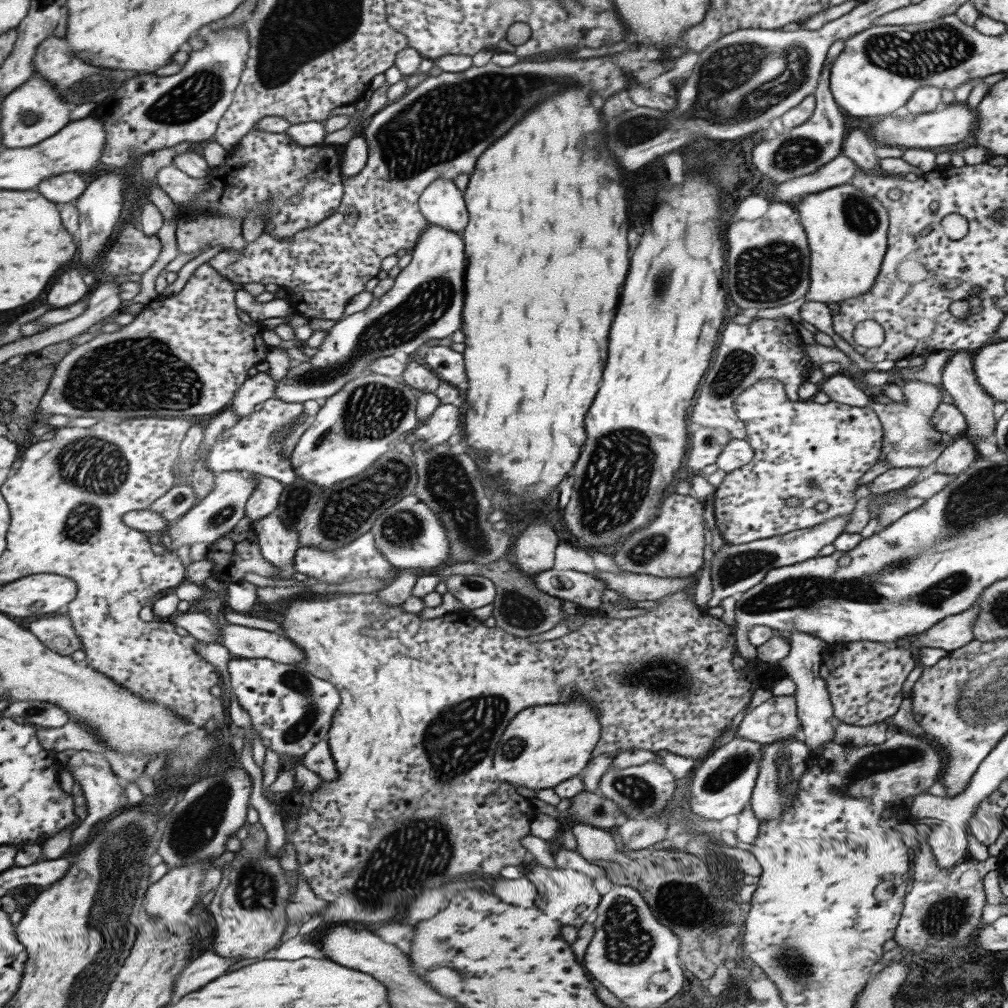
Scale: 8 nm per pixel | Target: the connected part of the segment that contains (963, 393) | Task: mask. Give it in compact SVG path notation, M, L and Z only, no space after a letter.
M953 351L949 353L941 372L942 388L953 399L955 408L961 412L967 424L962 436L967 438L974 446L979 442L979 438L990 438L993 434L995 420L993 419L993 405L995 401L977 383L973 365L971 365L971 352Z

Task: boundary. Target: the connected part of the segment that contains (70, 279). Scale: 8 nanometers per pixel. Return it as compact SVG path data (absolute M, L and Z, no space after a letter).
M65 268L61 272L61 276L57 276L57 280L53 280L45 300L49 306L63 308L86 298L89 291L90 289L85 286L75 268Z

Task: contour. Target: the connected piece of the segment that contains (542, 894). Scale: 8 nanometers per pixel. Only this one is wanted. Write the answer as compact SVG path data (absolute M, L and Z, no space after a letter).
M536 864L529 872L529 880L537 888L535 904L541 910L541 914L554 916L554 919L561 922L565 928L568 926L580 928L599 904L599 892L593 887L593 881L587 874L577 873L570 869L547 869Z

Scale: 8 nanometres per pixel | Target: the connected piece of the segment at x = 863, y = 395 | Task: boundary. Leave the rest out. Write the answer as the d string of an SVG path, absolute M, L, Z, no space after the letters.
M839 373L825 377L819 384L818 390L823 392L830 401L854 407L869 405L868 392L860 390L853 379Z

